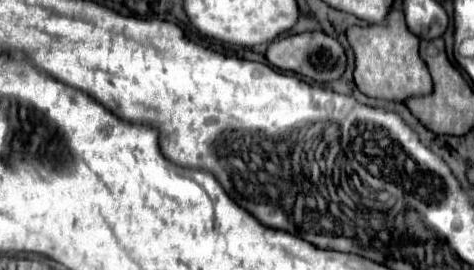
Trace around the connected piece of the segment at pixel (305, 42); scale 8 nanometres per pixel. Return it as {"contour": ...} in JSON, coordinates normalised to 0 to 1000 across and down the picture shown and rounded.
{"contour":[[[643,115],[643,122],[627,122],[627,130],[589,137],[568,159],[559,211],[584,256],[618,263],[618,270],[631,270],[631,278],[643,278],[643,285],[656,285],[656,293],[681,300],[681,307],[698,300],[698,293],[715,293],[732,241],[724,174],[681,115]]]}

